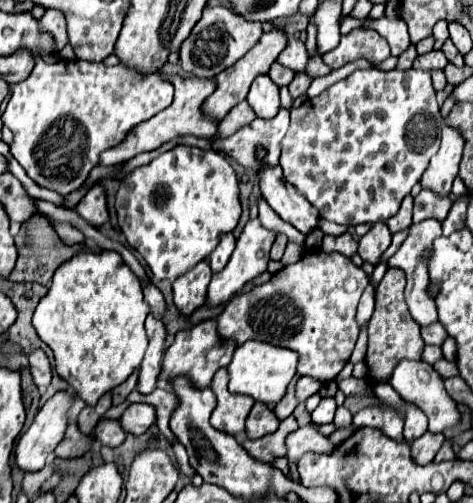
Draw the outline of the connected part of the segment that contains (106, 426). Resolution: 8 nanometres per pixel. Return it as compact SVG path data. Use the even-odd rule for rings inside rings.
M101 419L95 427L95 437L103 443L103 445L109 445L109 447L117 447L123 443L125 439L125 431L121 429L119 421L115 419Z

